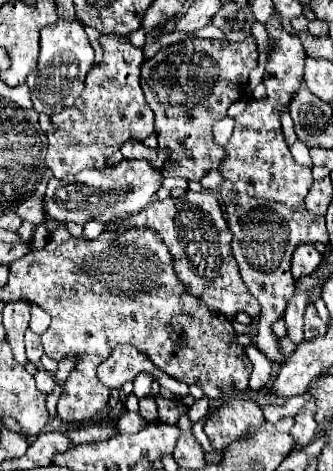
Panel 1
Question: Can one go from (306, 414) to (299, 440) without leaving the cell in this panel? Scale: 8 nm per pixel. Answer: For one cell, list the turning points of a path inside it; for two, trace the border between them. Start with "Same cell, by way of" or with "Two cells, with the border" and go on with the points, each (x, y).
Same cell, by way of (308, 428)

